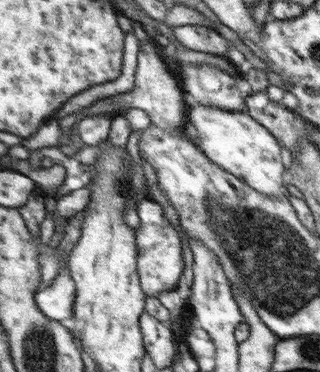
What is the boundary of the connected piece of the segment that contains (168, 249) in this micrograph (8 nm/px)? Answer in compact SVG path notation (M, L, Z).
M151 199L141 200L136 203L136 214L139 226L136 228L137 272L142 290L146 296L158 297L162 291L169 291L177 285L183 269L181 259L181 243L177 232L165 219L161 206L151 203Z

